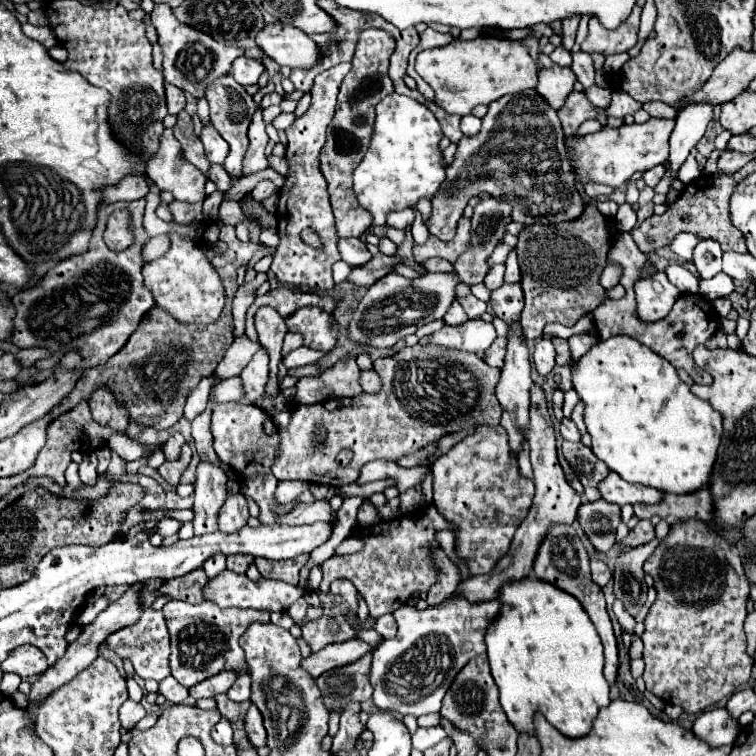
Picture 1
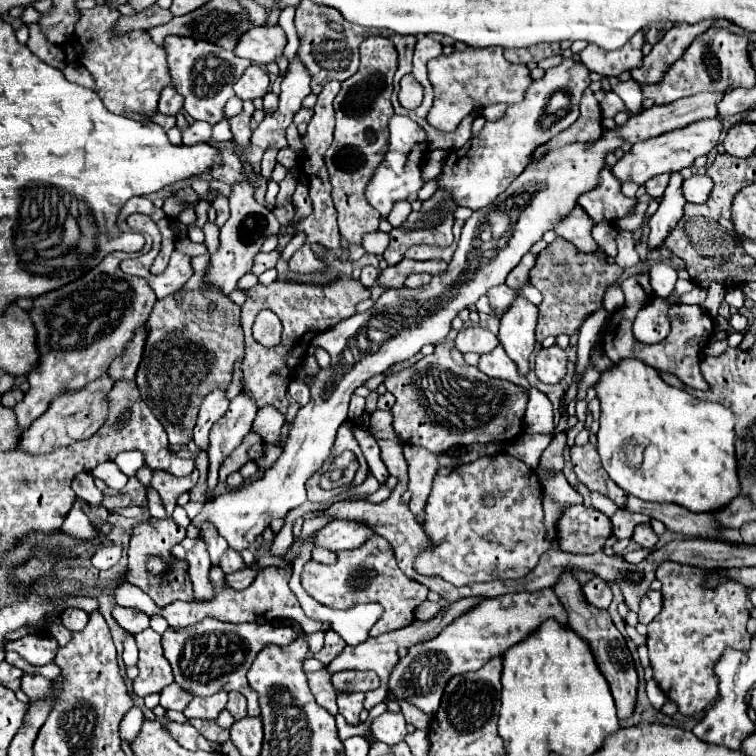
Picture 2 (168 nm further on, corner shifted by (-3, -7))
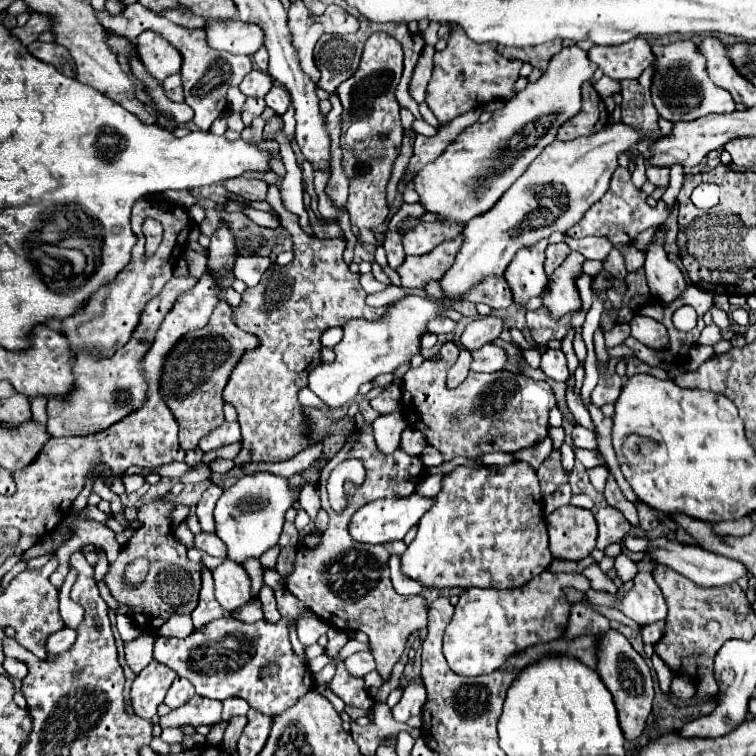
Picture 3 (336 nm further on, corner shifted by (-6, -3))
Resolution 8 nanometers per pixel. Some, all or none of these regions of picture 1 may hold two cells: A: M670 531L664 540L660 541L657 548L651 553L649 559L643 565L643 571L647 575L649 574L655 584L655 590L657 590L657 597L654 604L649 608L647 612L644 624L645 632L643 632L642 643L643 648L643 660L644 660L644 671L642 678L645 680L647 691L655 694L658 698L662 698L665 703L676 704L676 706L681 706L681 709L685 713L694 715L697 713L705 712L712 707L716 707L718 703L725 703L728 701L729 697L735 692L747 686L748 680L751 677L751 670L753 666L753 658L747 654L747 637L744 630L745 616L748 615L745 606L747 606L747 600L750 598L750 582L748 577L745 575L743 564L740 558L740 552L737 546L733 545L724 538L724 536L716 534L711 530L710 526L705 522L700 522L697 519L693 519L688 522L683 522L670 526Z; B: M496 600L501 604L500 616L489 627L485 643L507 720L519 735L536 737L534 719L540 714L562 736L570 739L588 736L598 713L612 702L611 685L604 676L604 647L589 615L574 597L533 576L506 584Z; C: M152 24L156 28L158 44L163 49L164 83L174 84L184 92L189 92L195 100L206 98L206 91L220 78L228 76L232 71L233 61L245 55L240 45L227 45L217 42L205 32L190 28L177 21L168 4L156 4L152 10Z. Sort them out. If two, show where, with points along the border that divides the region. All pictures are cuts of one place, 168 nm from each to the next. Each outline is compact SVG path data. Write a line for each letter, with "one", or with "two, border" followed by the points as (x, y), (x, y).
A: one
B: one
C: one

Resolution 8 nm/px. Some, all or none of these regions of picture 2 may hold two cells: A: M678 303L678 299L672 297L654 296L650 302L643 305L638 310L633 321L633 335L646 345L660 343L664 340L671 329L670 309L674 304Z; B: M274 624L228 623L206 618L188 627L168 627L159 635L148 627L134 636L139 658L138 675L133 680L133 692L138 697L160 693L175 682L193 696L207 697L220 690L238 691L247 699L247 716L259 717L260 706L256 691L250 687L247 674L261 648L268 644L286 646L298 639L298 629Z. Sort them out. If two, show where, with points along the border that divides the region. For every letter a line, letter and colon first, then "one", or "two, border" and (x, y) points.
A: one
B: two, border (161, 635), (161, 649), (170, 665), (174, 681)

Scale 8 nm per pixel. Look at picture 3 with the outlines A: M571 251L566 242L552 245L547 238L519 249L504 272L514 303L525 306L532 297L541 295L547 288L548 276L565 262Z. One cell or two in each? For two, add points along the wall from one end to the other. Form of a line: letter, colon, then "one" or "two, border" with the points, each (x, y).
A: two, border (548, 244), (544, 250), (545, 258), (543, 261), (543, 270), (547, 276)

